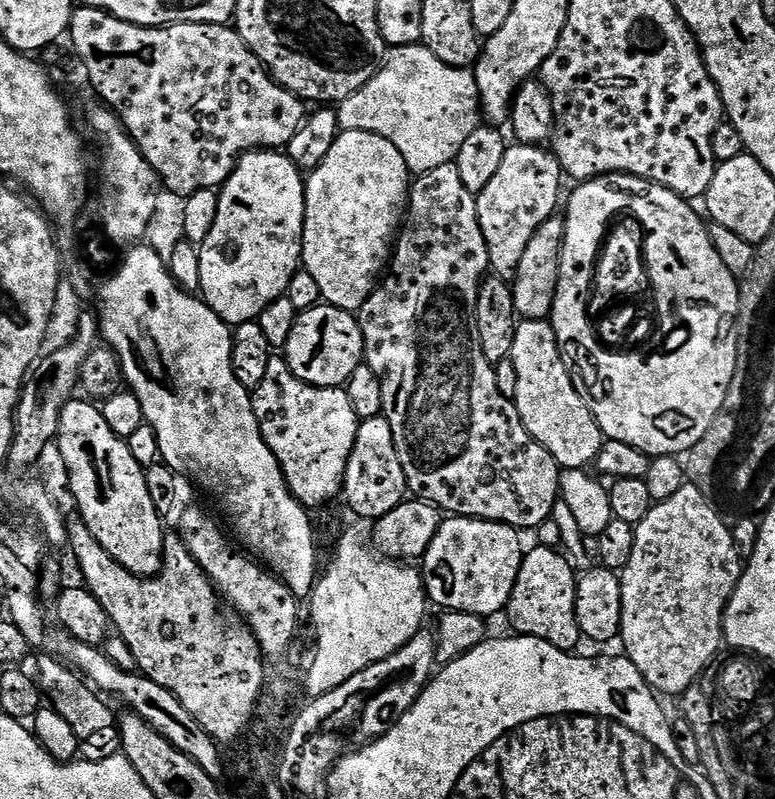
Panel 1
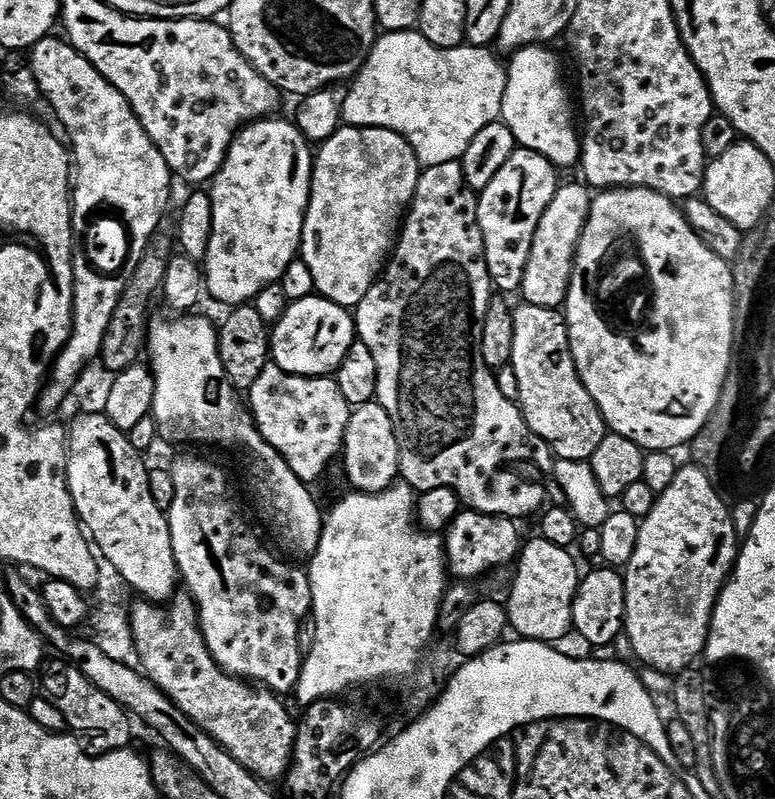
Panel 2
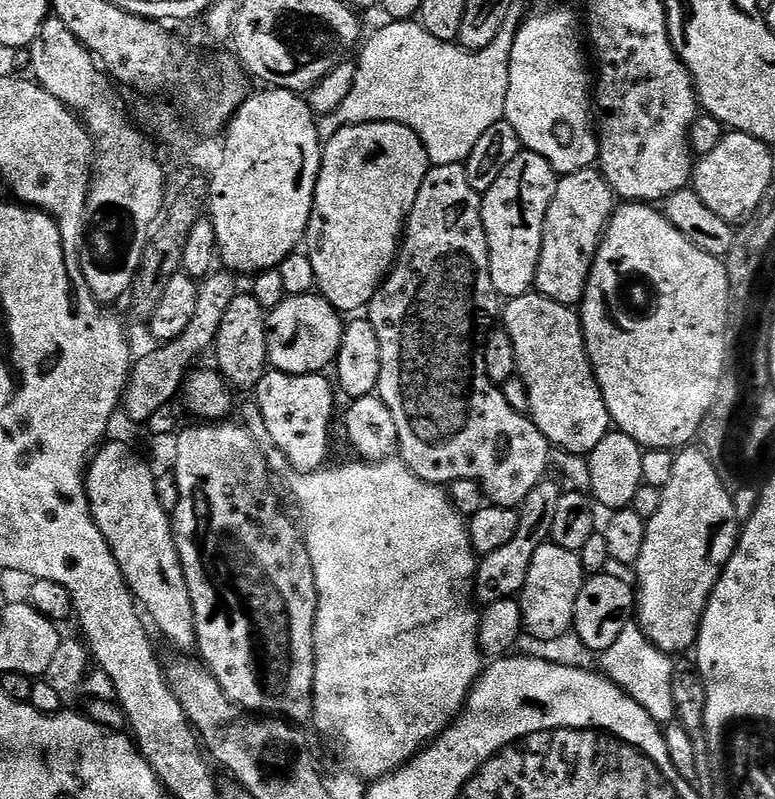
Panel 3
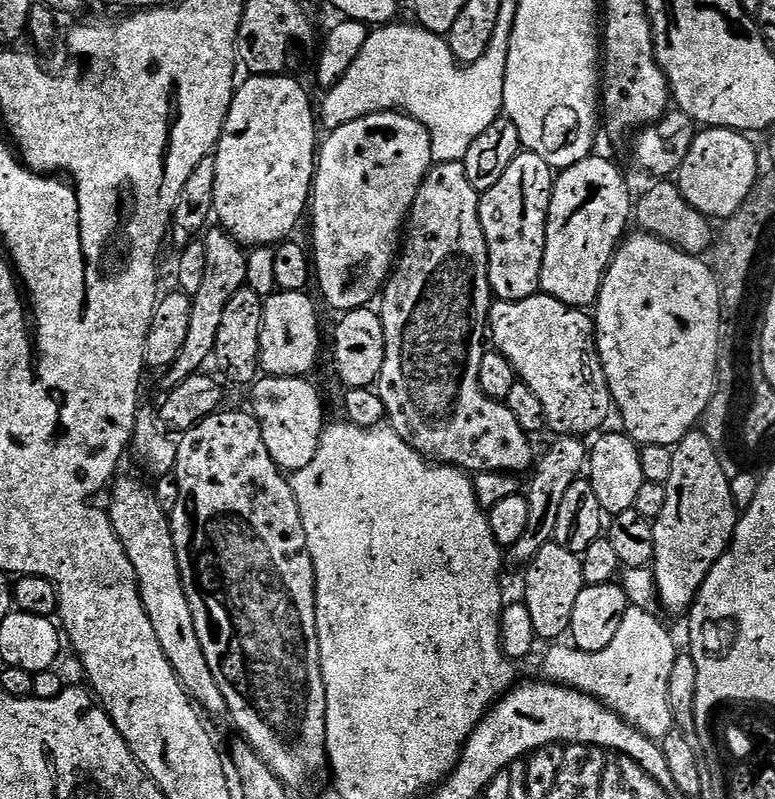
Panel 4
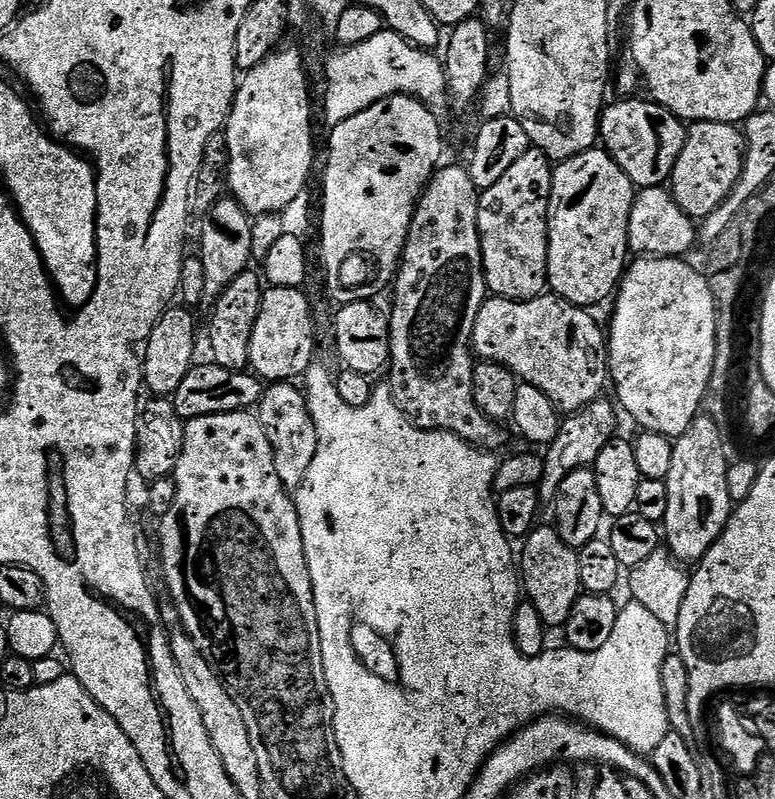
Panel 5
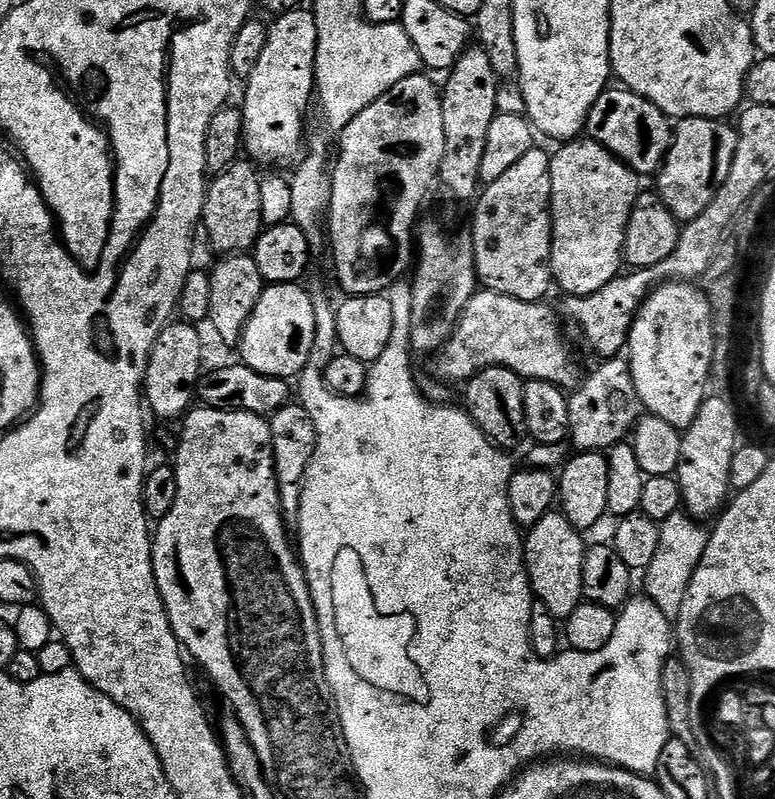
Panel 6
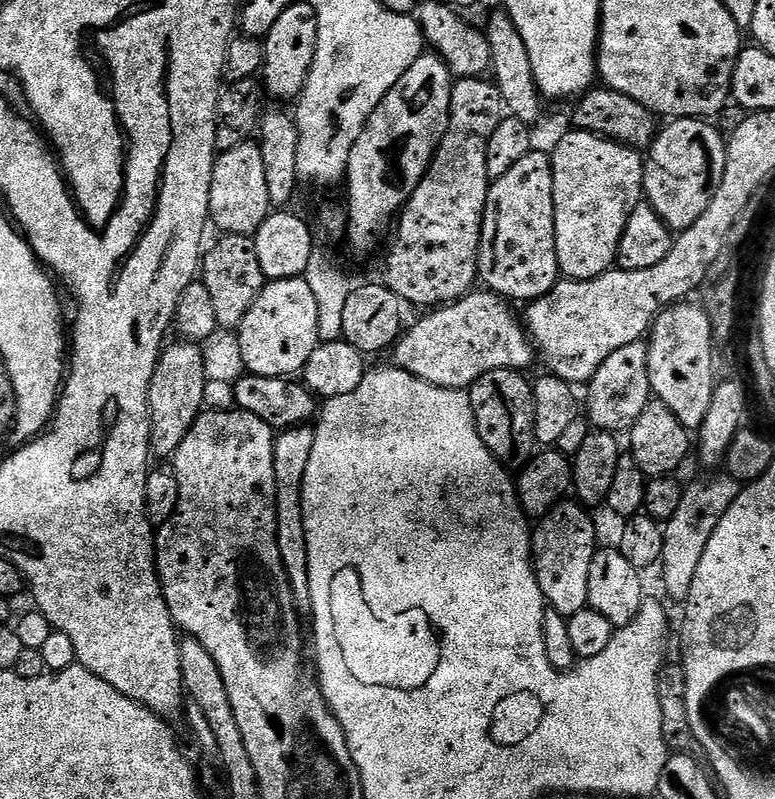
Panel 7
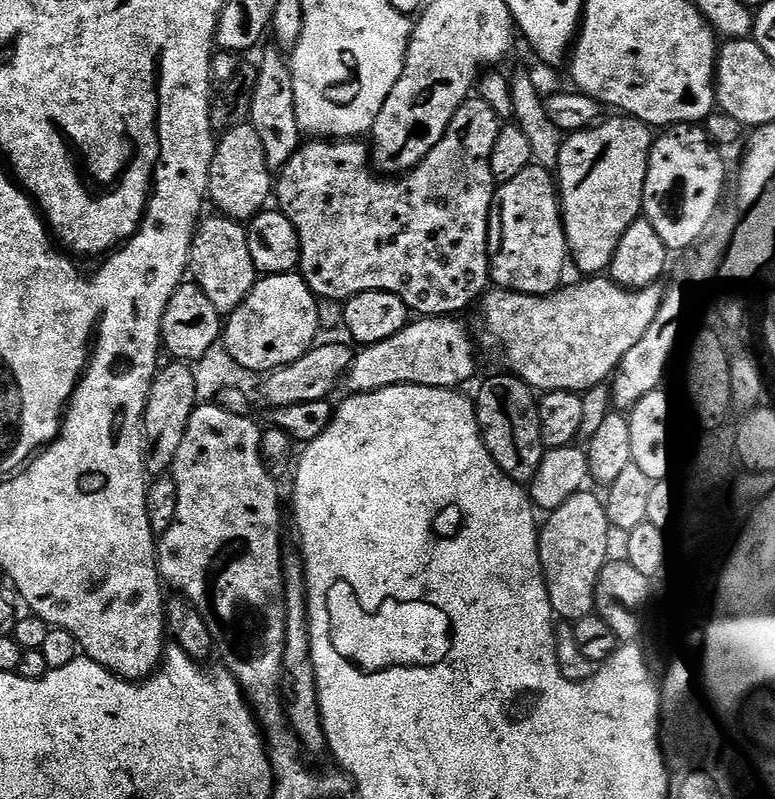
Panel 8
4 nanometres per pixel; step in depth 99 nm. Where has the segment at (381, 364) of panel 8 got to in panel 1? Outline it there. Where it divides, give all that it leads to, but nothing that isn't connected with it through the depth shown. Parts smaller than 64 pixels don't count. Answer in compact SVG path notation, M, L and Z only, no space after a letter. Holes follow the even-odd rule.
M521 319L510 358L518 374L514 403L526 430L556 459L561 469L587 469L602 450L606 437L578 390L574 390L549 321Z

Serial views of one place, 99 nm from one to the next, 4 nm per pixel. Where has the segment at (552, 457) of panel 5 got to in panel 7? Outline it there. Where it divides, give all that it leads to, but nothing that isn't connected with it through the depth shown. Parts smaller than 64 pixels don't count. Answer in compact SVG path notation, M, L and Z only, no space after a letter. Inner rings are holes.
M639 340L630 346L622 346L622 350L614 350L614 354L610 354L610 358L598 366L586 385L586 391L588 406L584 414L593 429L613 434L629 431L652 396L648 378L647 343Z

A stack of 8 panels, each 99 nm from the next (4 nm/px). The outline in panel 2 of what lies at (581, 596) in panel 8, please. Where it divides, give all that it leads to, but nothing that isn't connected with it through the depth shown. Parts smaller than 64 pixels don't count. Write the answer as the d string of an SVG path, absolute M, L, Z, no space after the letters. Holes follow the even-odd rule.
M543 538L535 539L523 545L515 565L517 568L516 577L512 580L512 593L506 599L508 623L511 631L517 632L517 637L555 645L560 642L556 640L573 631L572 607L582 571L576 565L577 557L572 557L573 553L569 549L554 546L554 542Z

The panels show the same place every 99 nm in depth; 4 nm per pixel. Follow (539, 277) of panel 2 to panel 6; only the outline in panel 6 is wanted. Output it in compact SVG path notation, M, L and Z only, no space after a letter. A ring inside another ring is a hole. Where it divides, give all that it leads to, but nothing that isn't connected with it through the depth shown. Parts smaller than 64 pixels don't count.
M577 138L551 153L552 278L569 296L589 296L621 275L630 210L642 191L641 177L598 142Z

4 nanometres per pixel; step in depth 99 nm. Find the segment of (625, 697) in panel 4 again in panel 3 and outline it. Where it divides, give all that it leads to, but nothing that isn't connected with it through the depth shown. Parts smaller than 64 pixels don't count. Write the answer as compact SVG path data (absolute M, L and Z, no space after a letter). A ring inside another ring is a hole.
M639 623L628 624L626 630L618 634L618 642L614 642L614 646L610 646L610 650L606 650L599 660L603 675L613 680L630 698L634 698L634 702L647 710L650 718L654 718L657 724L667 726L676 720L672 689L673 657L658 650L658 646L654 646L650 638L646 638Z

